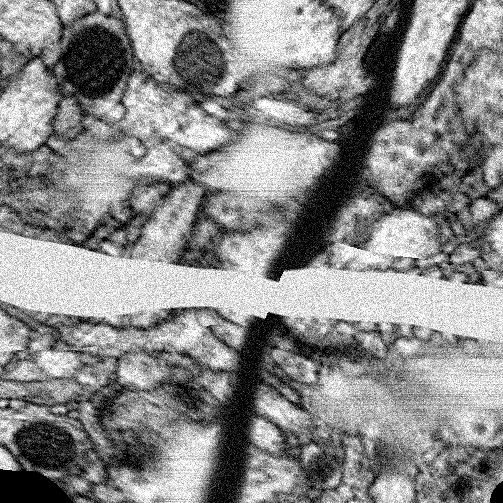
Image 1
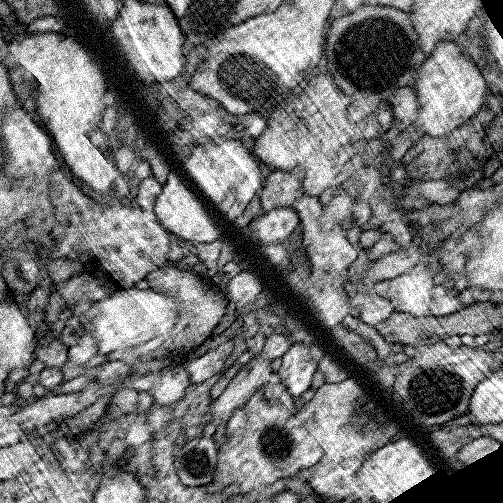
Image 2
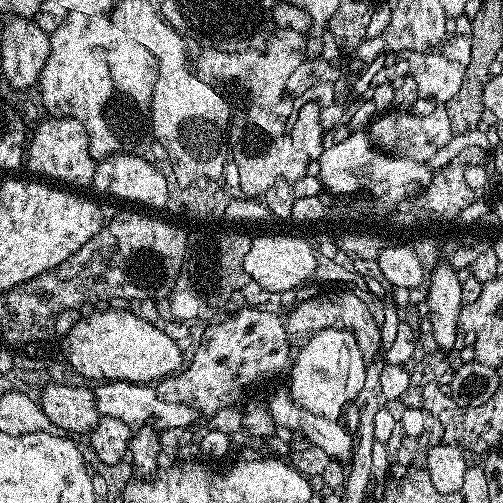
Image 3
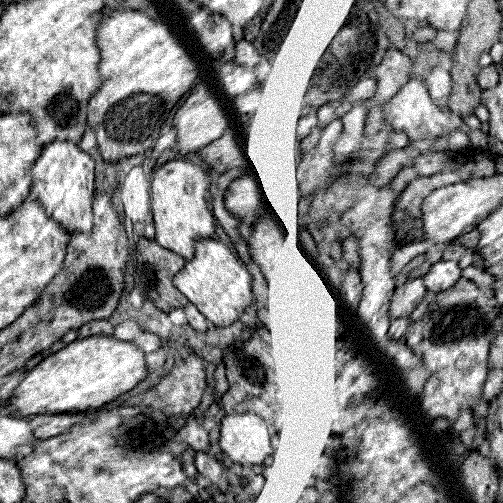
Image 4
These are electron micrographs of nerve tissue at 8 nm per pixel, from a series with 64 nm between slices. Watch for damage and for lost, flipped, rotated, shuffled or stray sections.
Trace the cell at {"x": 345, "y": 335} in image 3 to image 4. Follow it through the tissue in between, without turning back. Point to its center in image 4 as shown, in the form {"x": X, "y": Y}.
{"x": 244, "y": 440}

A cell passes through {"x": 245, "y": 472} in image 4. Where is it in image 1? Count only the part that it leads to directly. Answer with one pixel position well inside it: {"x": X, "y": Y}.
{"x": 466, "y": 253}

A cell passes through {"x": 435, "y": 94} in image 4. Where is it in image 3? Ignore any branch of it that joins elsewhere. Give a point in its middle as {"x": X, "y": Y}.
{"x": 460, "y": 50}

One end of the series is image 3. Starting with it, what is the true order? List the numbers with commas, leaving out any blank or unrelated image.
3, 2, 1, 4

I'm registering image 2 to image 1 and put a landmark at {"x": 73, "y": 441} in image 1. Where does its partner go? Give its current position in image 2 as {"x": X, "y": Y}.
{"x": 409, "y": 387}

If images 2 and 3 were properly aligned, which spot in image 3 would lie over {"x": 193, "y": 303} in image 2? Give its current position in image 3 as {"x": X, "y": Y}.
{"x": 338, "y": 321}

